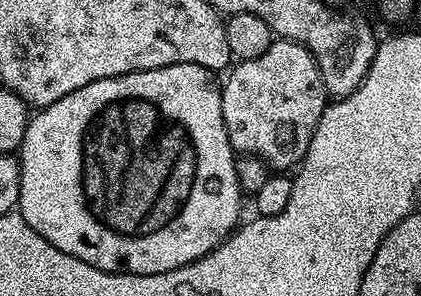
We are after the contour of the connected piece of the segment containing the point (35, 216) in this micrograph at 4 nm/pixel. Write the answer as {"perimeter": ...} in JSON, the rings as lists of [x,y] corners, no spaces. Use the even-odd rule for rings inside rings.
{"perimeter":[[[193,63],[143,69],[139,73],[97,79],[65,95],[65,99],[57,99],[57,103],[38,110],[28,123],[25,139],[17,151],[21,171],[21,195],[17,211],[23,216],[25,223],[29,223],[29,227],[33,227],[37,235],[53,243],[57,251],[65,251],[65,255],[73,255],[73,259],[81,259],[81,263],[89,263],[89,267],[97,267],[106,273],[157,275],[185,267],[216,249],[240,224],[239,212],[243,209],[245,194],[237,179],[237,154],[231,148],[229,135],[225,131],[225,119],[221,111],[223,95],[217,81],[215,85],[211,77],[214,77],[212,70]]]}

